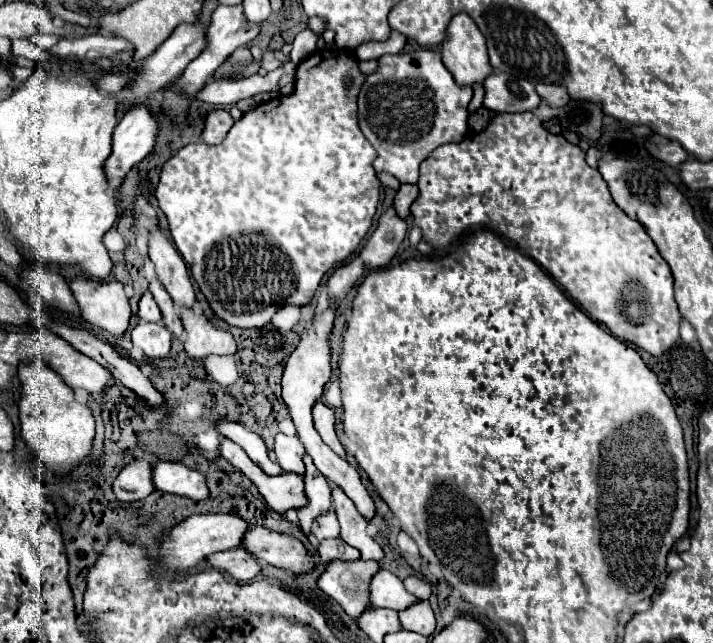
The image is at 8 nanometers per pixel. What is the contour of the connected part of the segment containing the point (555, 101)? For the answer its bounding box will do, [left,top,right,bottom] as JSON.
[536,85,570,107]

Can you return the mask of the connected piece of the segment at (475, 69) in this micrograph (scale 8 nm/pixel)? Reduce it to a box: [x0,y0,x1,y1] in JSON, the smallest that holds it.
[440,13,492,85]

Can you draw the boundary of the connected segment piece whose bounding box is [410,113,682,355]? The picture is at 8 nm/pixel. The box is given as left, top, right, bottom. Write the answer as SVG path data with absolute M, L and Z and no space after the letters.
M498 113L492 117L492 121L488 123L488 127L476 135L464 137L460 143L448 143L438 147L422 165L420 165L420 179L418 179L418 189L420 195L418 199L410 205L410 213L414 217L414 223L422 229L424 239L434 247L434 249L444 249L450 243L454 243L462 233L466 233L472 225L476 227L488 227L490 231L506 237L510 241L510 245L514 245L520 253L528 255L530 259L534 259L542 269L548 271L548 275L558 281L562 285L562 289L566 291L568 297L572 297L580 309L586 311L586 315L590 319L594 319L596 323L608 327L608 331L618 337L620 341L626 341L634 347L640 347L652 355L662 355L664 351L668 351L678 339L678 327L680 327L680 313L678 313L678 305L674 301L674 289L672 289L672 273L668 263L662 259L662 255L658 253L654 241L648 237L648 233L644 231L644 227L630 219L610 197L610 191L602 179L602 175L598 173L598 169L588 167L588 163L584 161L584 151L578 145L568 143L562 135L554 135L550 131L546 131L540 123L540 119L534 113Z

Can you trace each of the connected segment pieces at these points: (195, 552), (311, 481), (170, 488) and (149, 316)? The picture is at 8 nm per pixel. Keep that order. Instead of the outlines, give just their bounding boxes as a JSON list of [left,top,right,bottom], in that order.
[[160,513,248,571],[298,455,332,537],[154,461,210,501],[138,291,162,321]]

